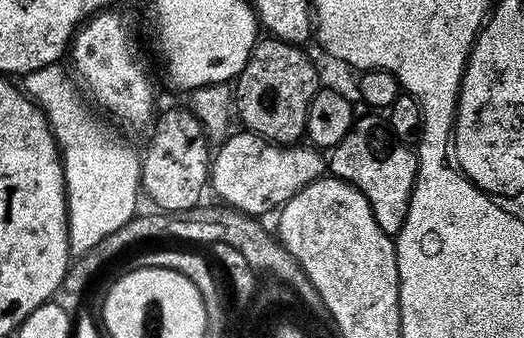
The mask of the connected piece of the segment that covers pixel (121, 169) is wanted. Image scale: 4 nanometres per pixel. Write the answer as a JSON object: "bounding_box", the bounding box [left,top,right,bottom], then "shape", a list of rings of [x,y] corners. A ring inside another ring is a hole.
{"bounding_box":[20,64,141,255],"shape":[[[61,64],[49,65],[25,74],[21,78],[20,88],[42,110],[46,121],[54,130],[58,152],[62,154],[62,170],[66,176],[68,190],[66,240],[70,243],[71,254],[79,255],[88,252],[106,235],[111,235],[112,231],[120,231],[120,227],[124,227],[125,223],[137,214],[138,208],[136,207],[138,197],[140,198],[141,158],[108,126],[101,125],[94,118],[95,110],[93,108],[86,109],[87,102],[80,96],[73,76],[65,68],[63,68],[64,70],[62,68]]]}

